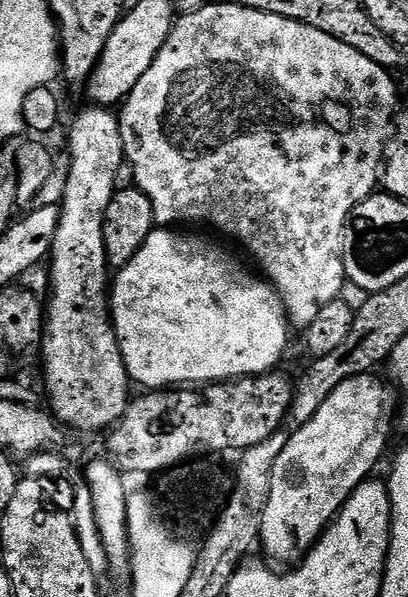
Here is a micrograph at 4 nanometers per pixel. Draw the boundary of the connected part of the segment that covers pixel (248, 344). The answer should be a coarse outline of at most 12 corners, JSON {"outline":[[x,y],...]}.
{"outline":[[154,229],[111,314],[145,389],[272,372],[291,324],[217,243]]}

